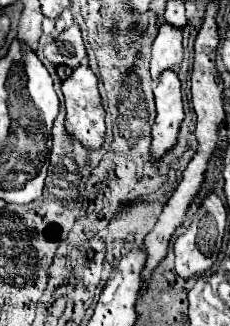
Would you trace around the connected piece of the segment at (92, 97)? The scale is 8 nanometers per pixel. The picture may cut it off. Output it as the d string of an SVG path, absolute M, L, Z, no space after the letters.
M89 65L73 69L61 85L67 119L67 133L81 139L87 147L101 147L105 137L105 111L101 107L101 95L97 89L97 77Z

